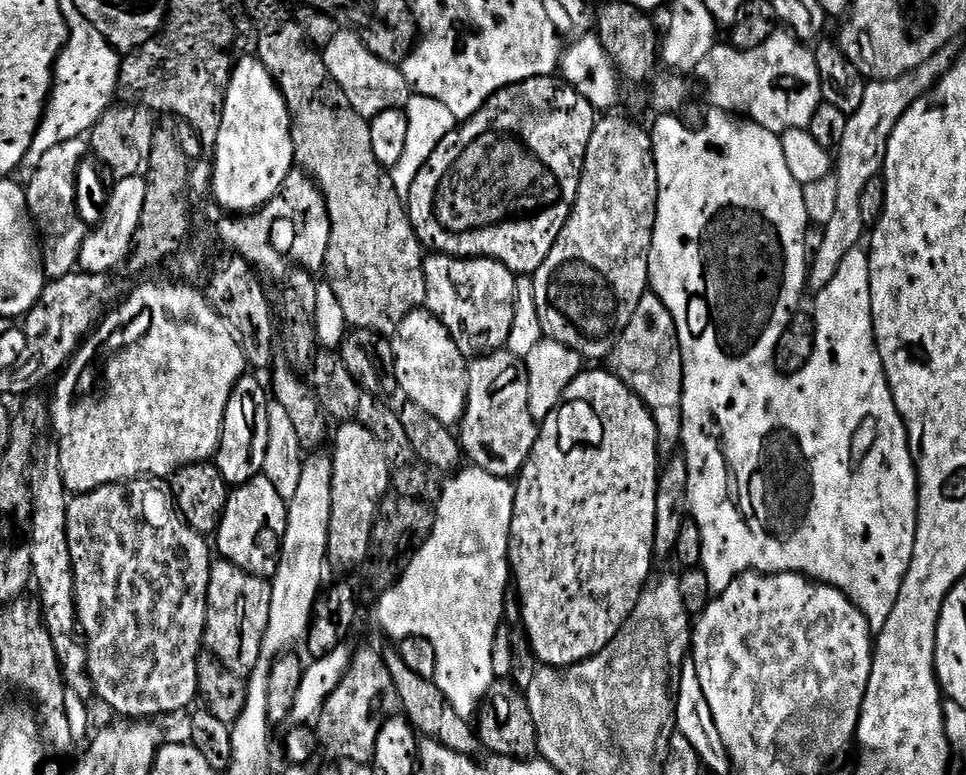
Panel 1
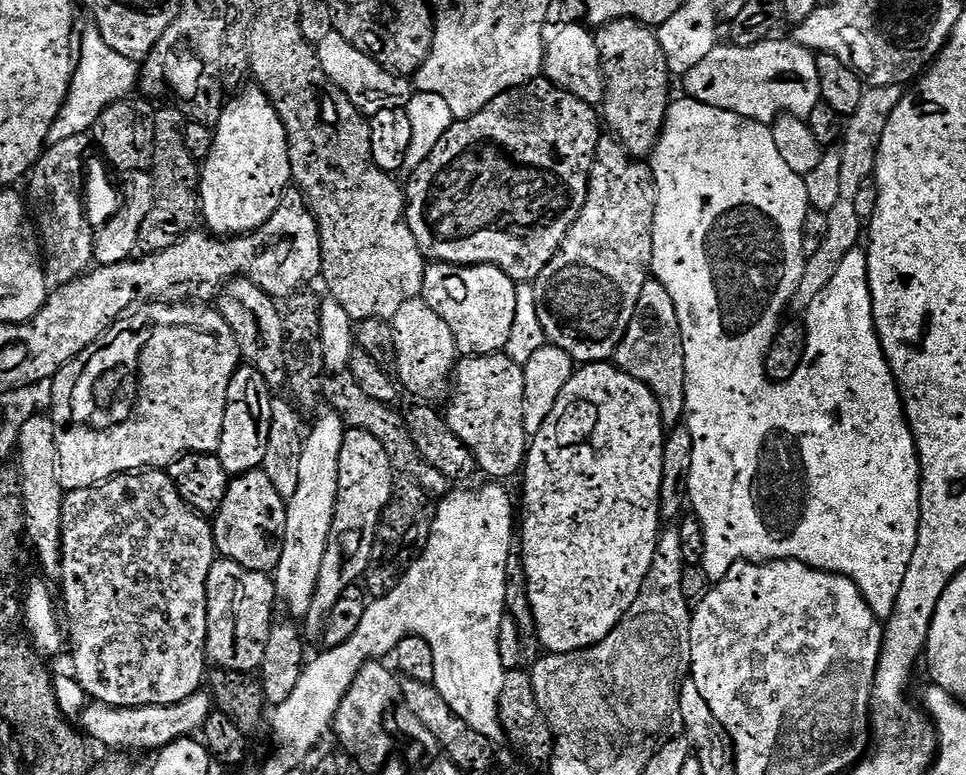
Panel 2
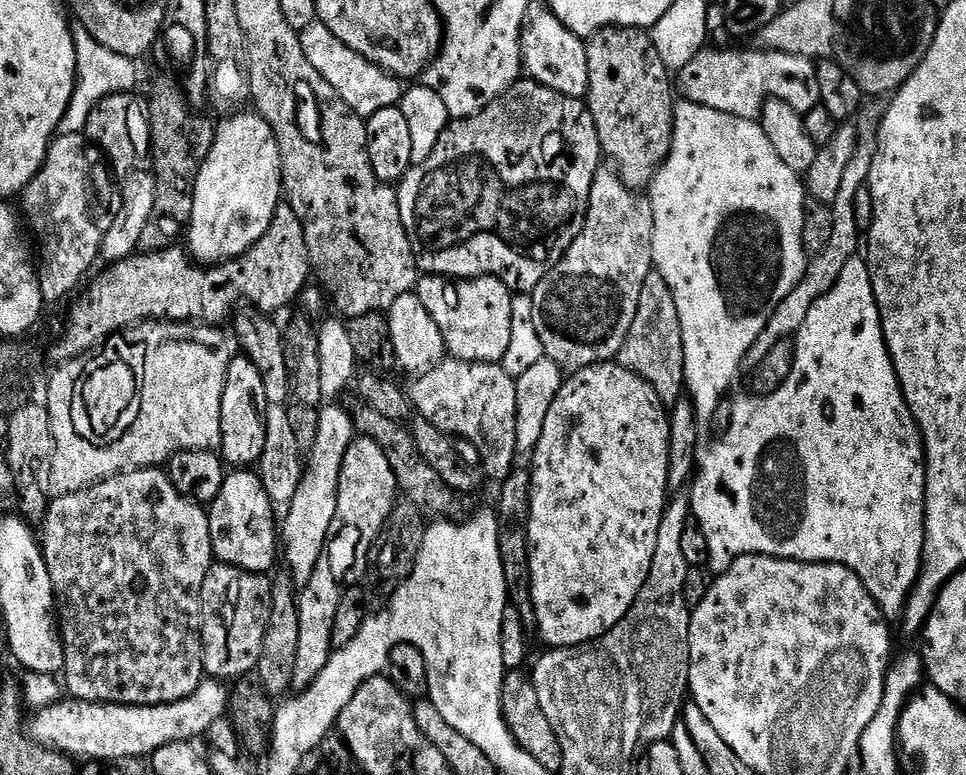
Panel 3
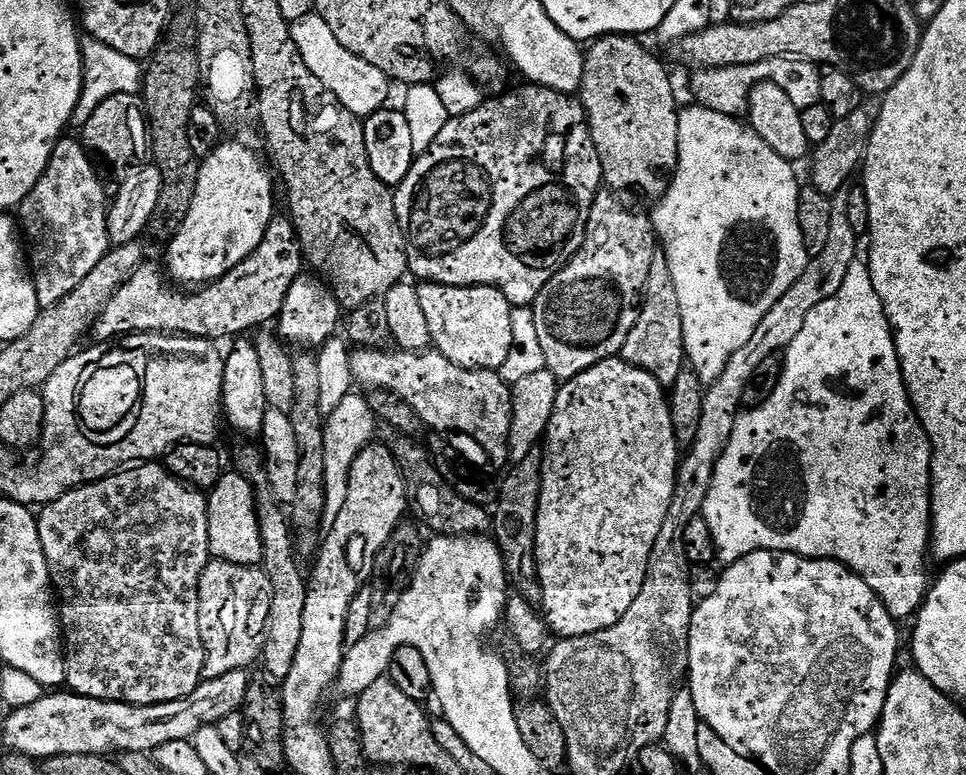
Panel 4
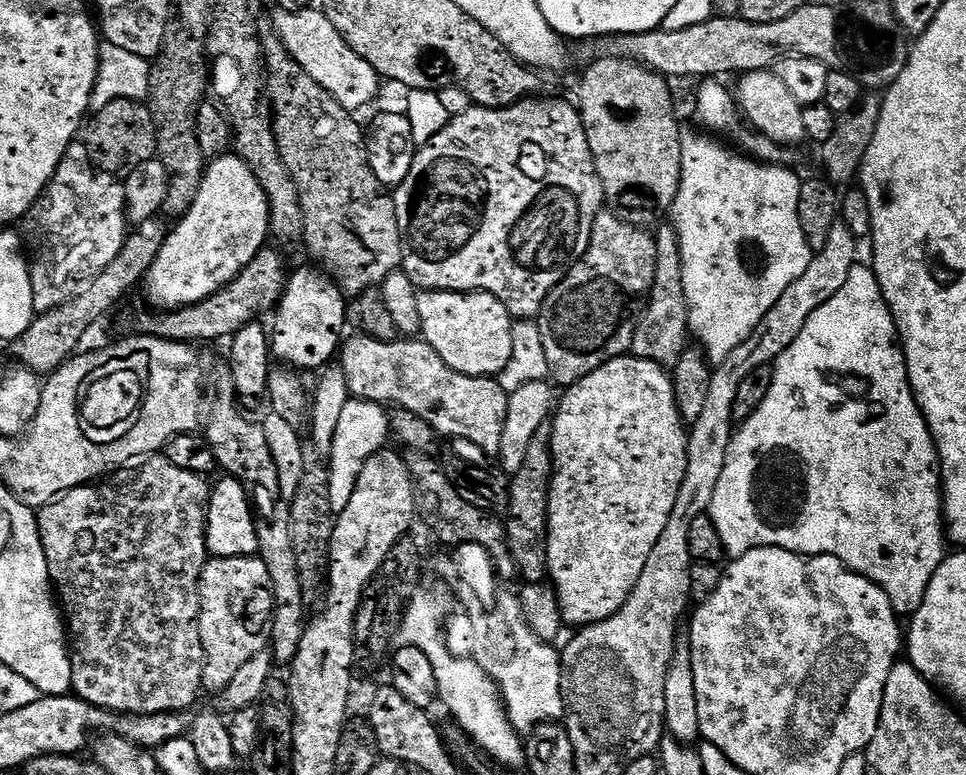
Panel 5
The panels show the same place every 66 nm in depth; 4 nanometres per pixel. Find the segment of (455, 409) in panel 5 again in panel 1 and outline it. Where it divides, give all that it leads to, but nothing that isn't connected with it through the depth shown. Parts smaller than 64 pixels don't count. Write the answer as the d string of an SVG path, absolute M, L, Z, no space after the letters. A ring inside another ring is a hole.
M497 350L481 354L469 363L469 394L465 404L465 414L458 425L458 439L465 457L468 456L475 467L495 476L515 477L524 468L534 450L538 431L538 421L530 414L530 386L528 385L528 365L519 356L507 350Z

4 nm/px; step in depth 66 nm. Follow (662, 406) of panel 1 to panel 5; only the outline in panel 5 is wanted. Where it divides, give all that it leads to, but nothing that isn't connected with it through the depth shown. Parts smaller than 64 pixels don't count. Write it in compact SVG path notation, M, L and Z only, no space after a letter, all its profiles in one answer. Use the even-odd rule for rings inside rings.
M664 226L660 233L658 231L655 233L654 239L656 241L654 282L652 283L652 291L648 293L644 310L640 314L640 319L636 321L630 352L631 355L643 360L649 360L661 366L671 366L678 362L678 358L682 358L685 348L689 347L690 344L688 307L686 306L686 298L680 281L680 254L676 243L676 231L671 226Z

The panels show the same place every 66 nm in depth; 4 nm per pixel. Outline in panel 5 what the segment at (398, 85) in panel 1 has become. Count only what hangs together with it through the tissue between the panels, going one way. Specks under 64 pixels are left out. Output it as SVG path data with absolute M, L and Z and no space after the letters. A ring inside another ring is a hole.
M305 10L302 12L281 12L275 13L272 24L274 34L283 44L288 55L294 63L303 70L318 86L327 90L333 98L347 108L349 112L359 113L359 108L364 108L380 92L382 77L334 30L331 22L325 18L323 11Z

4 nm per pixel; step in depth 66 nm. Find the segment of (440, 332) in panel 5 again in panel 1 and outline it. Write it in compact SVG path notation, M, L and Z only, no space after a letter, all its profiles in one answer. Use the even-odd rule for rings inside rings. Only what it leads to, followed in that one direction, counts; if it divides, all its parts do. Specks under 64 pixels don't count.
M432 254L424 261L426 278L426 308L439 318L458 344L458 349L468 358L475 358L503 349L510 338L510 326L514 326L514 306L516 305L517 273L505 264L489 258L465 258Z

